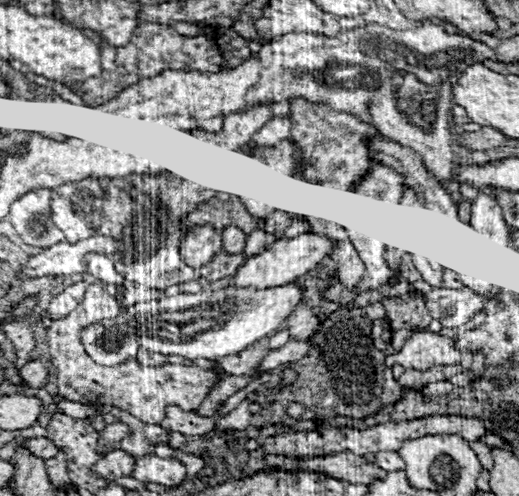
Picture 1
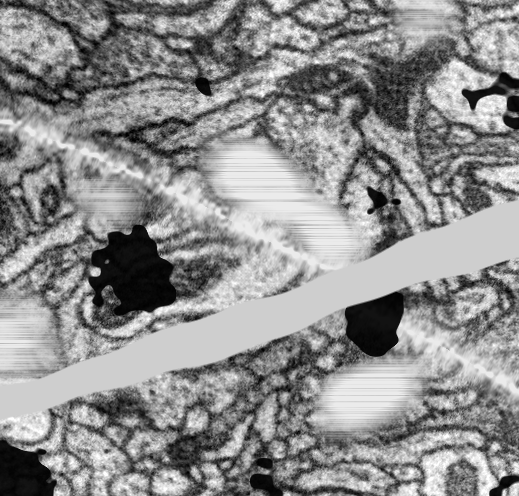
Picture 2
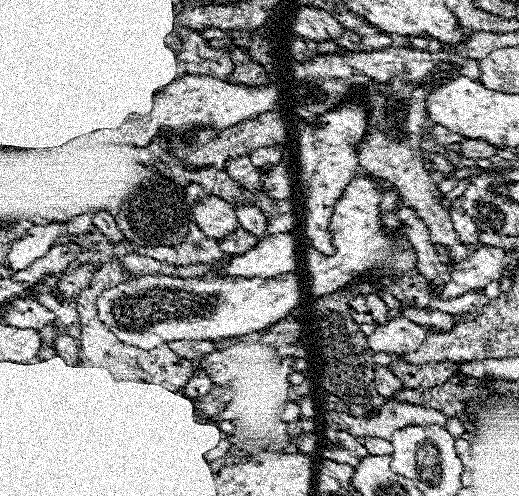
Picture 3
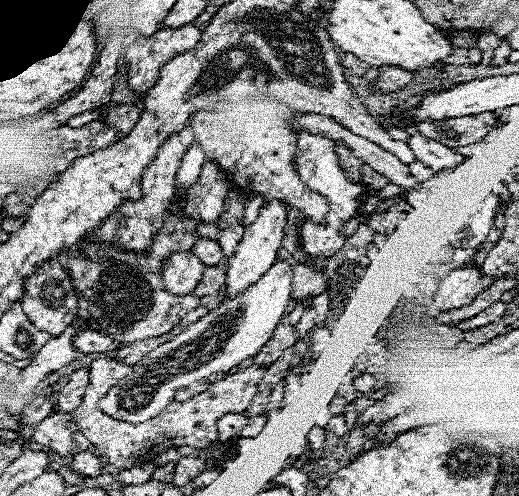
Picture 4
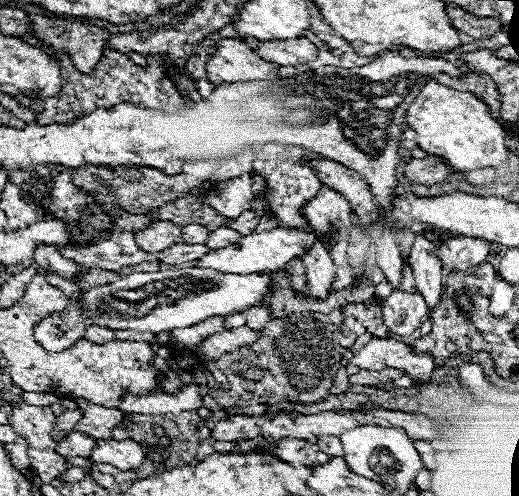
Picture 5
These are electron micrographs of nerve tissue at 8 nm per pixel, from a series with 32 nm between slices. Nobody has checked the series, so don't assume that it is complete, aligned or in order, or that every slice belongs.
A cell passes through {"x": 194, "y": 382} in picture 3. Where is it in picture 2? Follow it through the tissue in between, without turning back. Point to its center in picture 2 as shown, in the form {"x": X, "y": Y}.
{"x": 198, "y": 420}

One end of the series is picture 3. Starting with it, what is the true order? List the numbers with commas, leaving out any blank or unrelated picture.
3, 2, 4, 1, 5

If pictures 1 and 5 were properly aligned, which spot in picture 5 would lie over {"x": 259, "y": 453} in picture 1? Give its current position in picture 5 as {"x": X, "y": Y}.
{"x": 211, "y": 438}

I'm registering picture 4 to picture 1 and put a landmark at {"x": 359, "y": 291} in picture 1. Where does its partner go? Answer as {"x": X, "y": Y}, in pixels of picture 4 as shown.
{"x": 338, "y": 225}

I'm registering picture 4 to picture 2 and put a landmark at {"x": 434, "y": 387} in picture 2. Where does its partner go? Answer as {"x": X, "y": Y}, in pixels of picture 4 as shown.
{"x": 462, "y": 313}

